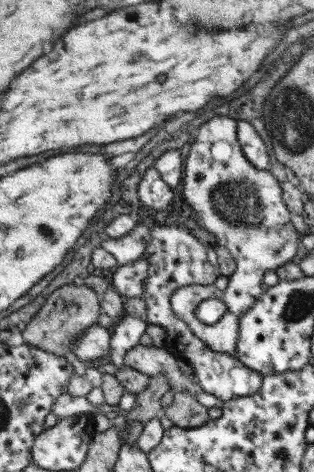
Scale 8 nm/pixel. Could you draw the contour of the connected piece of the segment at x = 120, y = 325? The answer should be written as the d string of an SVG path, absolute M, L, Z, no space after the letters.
M128 314L115 322L112 328L110 362L117 370L126 367L124 357L128 350L140 344L149 325L146 323L145 320Z

